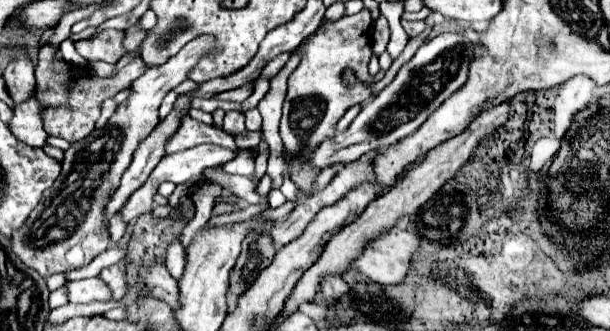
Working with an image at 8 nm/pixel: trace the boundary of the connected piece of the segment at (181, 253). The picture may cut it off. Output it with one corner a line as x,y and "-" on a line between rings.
180,235
170,243
168,247
168,257
166,257
166,267
174,279
180,279
186,263
186,249
180,243

